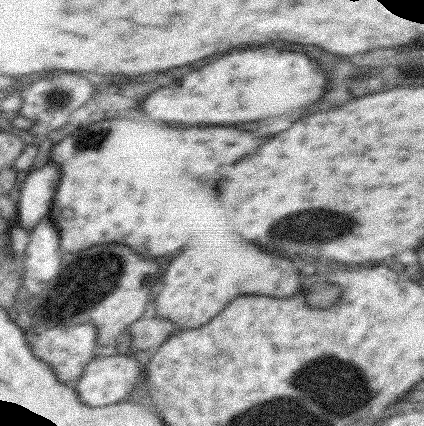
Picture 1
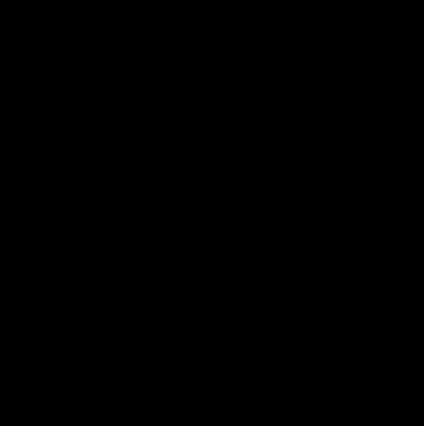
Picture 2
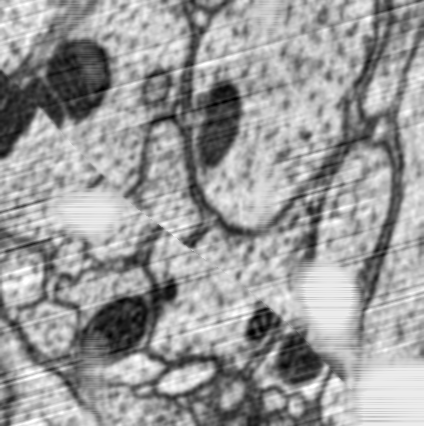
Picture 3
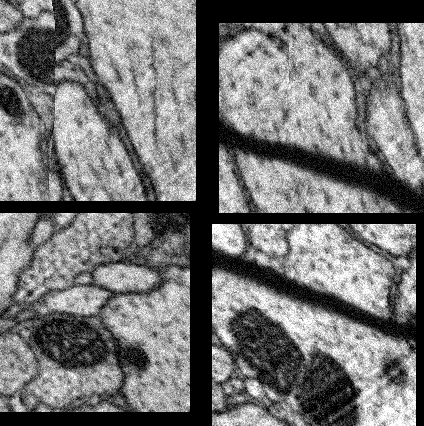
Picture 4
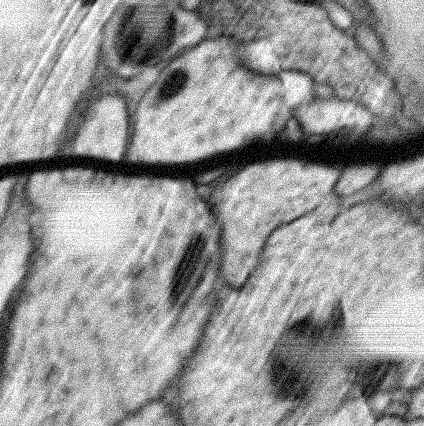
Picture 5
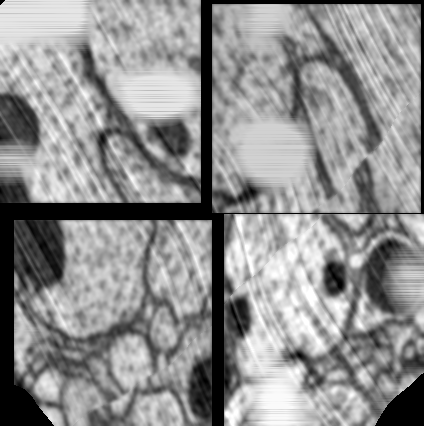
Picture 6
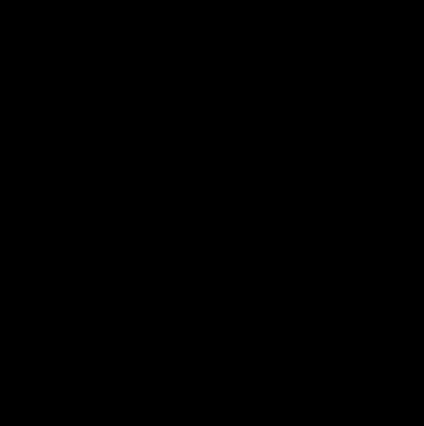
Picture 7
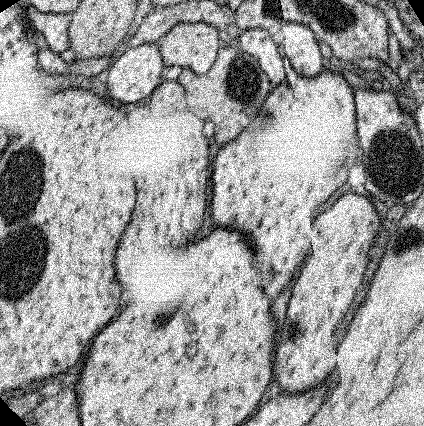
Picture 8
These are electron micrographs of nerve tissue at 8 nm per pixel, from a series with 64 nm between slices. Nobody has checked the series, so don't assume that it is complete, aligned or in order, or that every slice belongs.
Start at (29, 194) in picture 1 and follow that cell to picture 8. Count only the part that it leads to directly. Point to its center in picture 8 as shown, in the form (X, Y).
(298, 45)

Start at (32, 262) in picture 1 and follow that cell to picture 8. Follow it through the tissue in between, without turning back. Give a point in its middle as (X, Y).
(258, 45)

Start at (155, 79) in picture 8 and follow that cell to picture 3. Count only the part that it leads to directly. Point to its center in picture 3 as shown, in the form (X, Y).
(22, 275)

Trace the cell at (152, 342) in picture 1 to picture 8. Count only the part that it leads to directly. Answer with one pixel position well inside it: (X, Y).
(171, 95)

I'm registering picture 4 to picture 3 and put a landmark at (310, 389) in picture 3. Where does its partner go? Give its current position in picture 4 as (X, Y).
(44, 21)

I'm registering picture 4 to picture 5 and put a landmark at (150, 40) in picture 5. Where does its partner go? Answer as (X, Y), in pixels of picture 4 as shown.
(40, 64)

